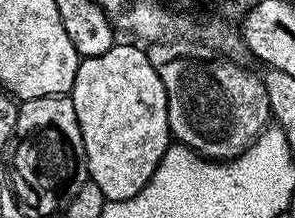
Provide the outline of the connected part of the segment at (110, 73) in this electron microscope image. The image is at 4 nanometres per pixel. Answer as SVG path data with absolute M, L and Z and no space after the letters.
M117 42L102 57L81 58L70 92L74 113L78 113L89 180L102 189L108 201L138 194L170 145L168 98L162 77L150 65L147 50L127 42Z

